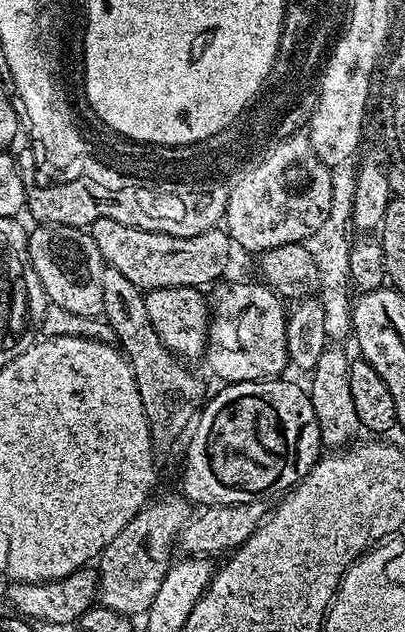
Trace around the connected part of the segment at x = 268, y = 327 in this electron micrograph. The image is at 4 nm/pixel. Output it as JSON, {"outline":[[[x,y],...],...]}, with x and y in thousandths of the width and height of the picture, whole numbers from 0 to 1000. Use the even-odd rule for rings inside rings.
{"outline":[[[654,451],[640,459],[640,494],[612,498],[610,509],[617,509],[617,516],[607,522],[585,516],[585,509],[595,509],[600,503],[588,491],[565,491],[533,505],[521,525],[523,546],[514,549],[511,560],[519,565],[519,582],[536,585],[548,606],[649,604],[659,598],[686,597],[696,590],[691,585],[716,578],[704,536],[709,491],[696,483],[701,479],[684,462]],[[602,528],[605,536],[585,541],[585,535]]]}

